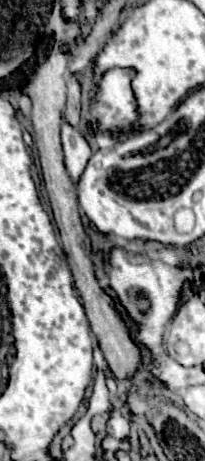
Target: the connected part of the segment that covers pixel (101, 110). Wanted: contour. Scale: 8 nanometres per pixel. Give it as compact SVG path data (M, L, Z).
M113 68L93 90L91 116L99 122L99 130L105 134L119 126L135 126L137 122L137 104L129 86L131 76L131 70Z

